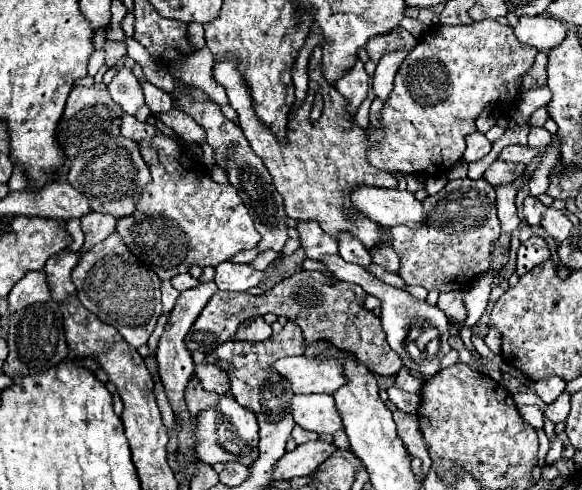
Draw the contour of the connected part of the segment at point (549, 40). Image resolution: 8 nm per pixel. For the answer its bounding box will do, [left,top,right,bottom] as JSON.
[514,16,566,50]

